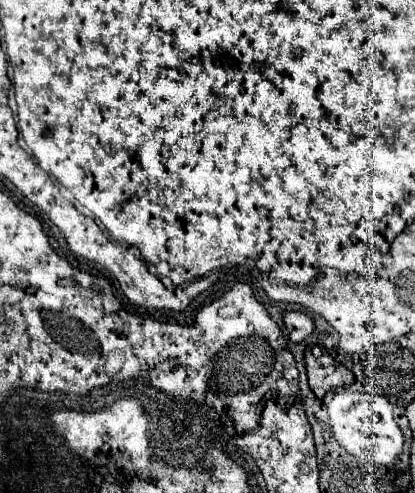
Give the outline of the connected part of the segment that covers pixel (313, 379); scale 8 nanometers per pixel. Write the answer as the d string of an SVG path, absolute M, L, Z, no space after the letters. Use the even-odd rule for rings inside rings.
M312 348L306 350L306 370L308 382L316 398L322 398L332 388L350 386L354 382L354 374L338 364L328 352L322 350L322 356L314 356Z

